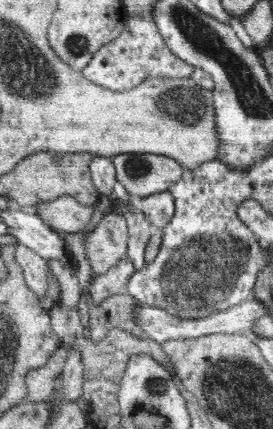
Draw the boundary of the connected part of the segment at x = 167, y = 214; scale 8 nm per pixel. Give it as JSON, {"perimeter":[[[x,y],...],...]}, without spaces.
{"perimeter":[[[169,190],[157,192],[147,198],[139,197],[136,201],[140,212],[153,226],[153,229],[162,229],[175,214],[175,199]]]}

